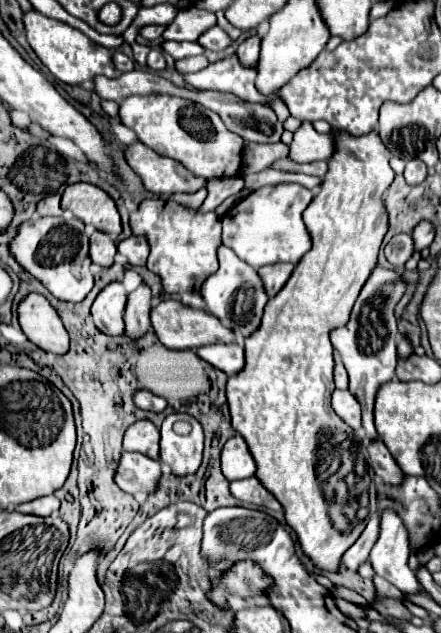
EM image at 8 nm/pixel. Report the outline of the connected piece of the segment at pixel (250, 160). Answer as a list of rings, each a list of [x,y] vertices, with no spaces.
[[[282,141],[268,143],[268,145],[246,143],[246,147],[242,151],[244,171],[240,171],[240,177],[248,175],[248,173],[260,173],[260,171],[268,169],[274,161],[284,159],[286,155],[288,155],[288,145],[284,145]]]

